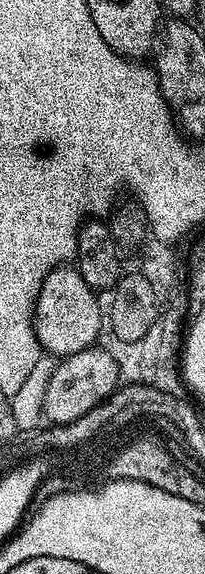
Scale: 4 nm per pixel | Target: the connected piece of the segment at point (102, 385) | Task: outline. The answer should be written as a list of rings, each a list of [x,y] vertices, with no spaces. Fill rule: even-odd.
[[[92,346],[83,352],[68,354],[58,361],[45,396],[47,414],[48,417],[51,416],[52,423],[73,423],[97,405],[102,405],[110,394],[117,390],[121,380],[119,364],[108,349],[99,347]]]

